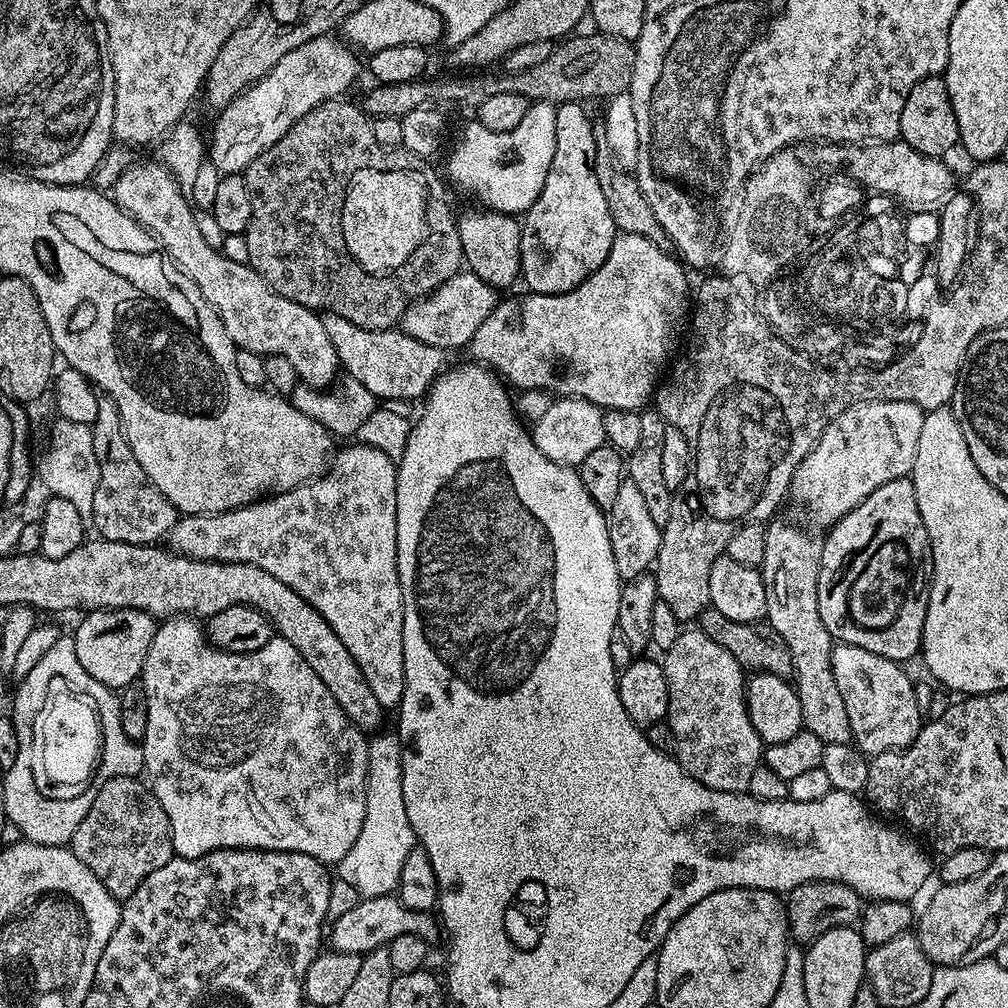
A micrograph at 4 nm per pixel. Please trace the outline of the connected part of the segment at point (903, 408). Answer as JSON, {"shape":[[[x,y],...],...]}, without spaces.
{"shape":[[[860,400],[828,423],[822,438],[802,458],[802,462],[794,470],[791,499],[796,499],[808,511],[809,525],[817,524],[821,530],[827,530],[845,516],[854,506],[858,506],[878,486],[886,486],[886,482],[894,482],[898,478],[908,476],[914,466],[914,454],[918,450],[918,434],[922,434],[922,422],[925,409],[914,402],[890,402],[889,400]]]}

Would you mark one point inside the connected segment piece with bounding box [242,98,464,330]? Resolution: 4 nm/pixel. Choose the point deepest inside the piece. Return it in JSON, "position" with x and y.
{"position":[294,244]}

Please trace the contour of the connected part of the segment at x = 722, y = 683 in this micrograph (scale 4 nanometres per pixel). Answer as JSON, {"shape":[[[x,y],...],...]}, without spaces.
{"shape":[[[699,627],[681,631],[678,642],[663,653],[662,663],[670,694],[666,723],[674,734],[678,761],[702,786],[723,792],[747,793],[754,770],[761,767],[766,747],[750,723],[744,686],[745,669],[718,642],[706,638]]]}

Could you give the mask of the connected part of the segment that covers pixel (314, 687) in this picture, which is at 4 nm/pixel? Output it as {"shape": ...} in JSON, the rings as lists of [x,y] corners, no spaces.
{"shape":[[[174,616],[165,619],[157,627],[154,638],[150,642],[150,650],[146,650],[146,662],[140,671],[139,683],[143,684],[144,693],[146,694],[146,734],[142,741],[144,772],[146,773],[147,783],[158,798],[162,810],[166,810],[168,815],[168,821],[172,827],[172,851],[175,855],[182,858],[198,858],[202,854],[210,854],[214,850],[222,850],[223,848],[260,848],[263,852],[310,854],[329,866],[339,865],[340,860],[346,858],[346,850],[350,850],[350,846],[354,846],[354,842],[358,842],[358,833],[362,831],[362,822],[366,818],[368,740],[365,733],[356,728],[354,722],[350,722],[350,718],[346,718],[342,706],[338,706],[338,702],[334,702],[334,694],[330,694],[330,690],[326,690],[326,682],[322,682],[322,678],[318,678],[318,674],[314,674],[310,662],[306,662],[306,658],[302,658],[302,654],[298,654],[298,650],[294,650],[294,646],[290,646],[290,642],[274,638],[269,644],[262,646],[262,650],[254,650],[253,652],[222,652],[220,649],[215,648],[213,644],[208,643],[208,637],[199,619],[190,616]]]}

